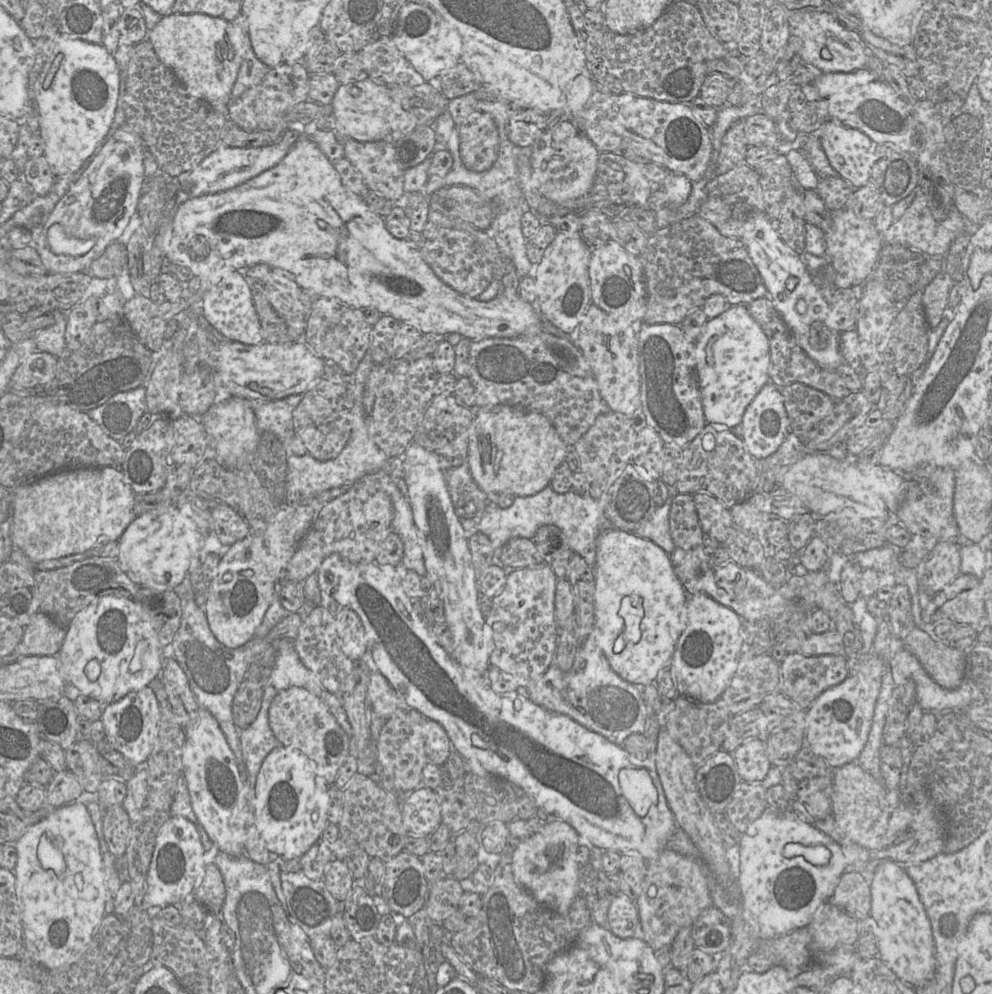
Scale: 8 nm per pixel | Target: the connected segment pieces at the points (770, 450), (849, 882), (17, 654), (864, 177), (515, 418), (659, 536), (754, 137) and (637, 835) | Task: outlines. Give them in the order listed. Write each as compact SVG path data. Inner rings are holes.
M772 382L765 384L760 392L747 406L742 422L742 439L749 453L758 461L774 454L785 441L790 432L790 421L780 389Z
M846 871L839 879L830 901L854 919L870 914L871 890L867 881L855 871Z
M38 611L24 627L21 642L15 651L4 658L4 664L24 656L57 656L66 636L66 627L47 614Z
M829 119L818 135L827 159L838 176L853 189L870 182L876 144L865 133Z
M507 404L473 410L466 463L480 489L486 494L509 493L516 497L532 496L549 486L570 448L549 419L540 412Z
M675 485L668 486L668 498L661 506L657 506L651 518L635 532L643 538L649 539L670 554L676 545L670 534L669 512L673 498L678 494Z
M764 113L749 116L743 122L748 147L771 147L784 155L789 149L800 149L800 143L788 144L785 142L778 132L776 122Z
M331 554L323 560L316 574L321 592L335 599L342 607L354 610L364 626L367 650L358 663L364 665L369 673L381 673L408 708L444 728L452 749L466 763L466 773L496 775L521 787L537 808L570 824L580 836L603 851L634 853L645 860L652 860L665 848L678 825L657 771L646 770L643 760L569 716L551 712L532 702L523 689L498 693L491 688L486 675L475 675L460 665L447 654L432 629L413 608L403 590L400 568L374 562L352 563L339 554Z

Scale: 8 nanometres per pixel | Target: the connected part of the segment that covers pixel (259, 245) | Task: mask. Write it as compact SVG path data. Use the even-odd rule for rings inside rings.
M302 135L290 148L287 155L274 167L262 172L249 181L226 191L207 194L191 198L182 203L173 218L172 237L167 250L164 252L167 262L186 266L192 275L200 281L200 289L206 293L229 272L238 269L248 269L259 263L267 264L272 269L281 269L289 274L306 293L315 297L336 298L355 308L374 308L383 315L391 315L400 323L413 325L422 334L438 334L447 336L458 333L471 341L484 338L513 338L526 334L537 334L540 329L541 316L536 305L526 302L519 296L498 294L494 299L483 302L478 298L464 296L445 284L430 268L422 257L420 248L413 245L408 239L398 239L387 230L385 219L374 213L367 203L359 196L350 192L342 183L341 178L327 156L318 145L307 135Z

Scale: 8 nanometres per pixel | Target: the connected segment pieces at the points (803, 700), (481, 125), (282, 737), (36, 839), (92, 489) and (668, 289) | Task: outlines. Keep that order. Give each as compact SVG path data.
M787 653L780 662L780 692L802 709L807 709L826 689L844 681L849 675L847 660L840 654L805 656Z
M474 112L458 130L459 151L464 166L473 172L490 169L499 152L499 133L491 115Z
M303 687L279 691L268 711L269 725L280 745L298 749L315 765L328 785L333 785L339 769L349 756L350 736L337 723L326 703Z
M74 801L54 809L46 818L29 827L15 846L17 863L13 872L21 909L23 947L34 960L48 969L68 967L85 954L105 915L103 857L86 805Z
M79 467L60 470L37 481L12 490L10 537L14 548L24 552L34 565L44 560L84 553L96 546L118 541L135 519L135 493L127 484L120 468Z
M698 212L667 227L657 228L648 235L639 258L643 265L647 290L647 307L641 322L643 324L681 325L692 310L701 308L713 294L723 295L730 305L747 305L755 299L768 297L765 284L741 240L723 236Z

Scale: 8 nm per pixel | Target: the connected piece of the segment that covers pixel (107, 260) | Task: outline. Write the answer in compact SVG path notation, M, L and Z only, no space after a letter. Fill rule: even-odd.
M115 241L91 263L87 272L98 279L116 279L124 270L127 270L126 247Z

